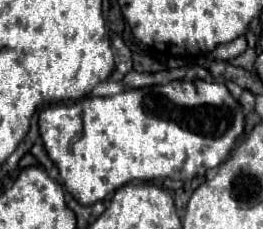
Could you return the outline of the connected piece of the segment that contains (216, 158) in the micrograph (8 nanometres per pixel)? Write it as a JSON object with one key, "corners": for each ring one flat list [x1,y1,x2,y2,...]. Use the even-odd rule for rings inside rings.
{"corners":[[171,81,167,85,123,91,115,97,87,97,75,103,57,103,39,117,39,131,51,161,59,167,65,189,81,203,93,205,115,193,129,181,151,181,157,177,193,179,207,169,221,165,231,153,237,137,243,133,245,113,225,83]]}

